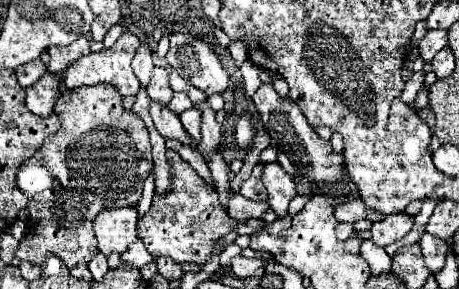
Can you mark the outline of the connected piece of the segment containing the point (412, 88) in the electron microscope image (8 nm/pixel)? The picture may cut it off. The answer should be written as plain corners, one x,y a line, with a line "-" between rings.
418,71
418,73
414,73
414,77
406,83
406,87
402,91
402,101
408,103
410,107
414,107
414,111
418,111
418,107
416,107
416,95
418,95
422,85
424,85
424,71

